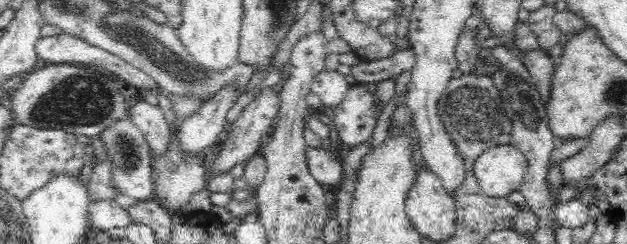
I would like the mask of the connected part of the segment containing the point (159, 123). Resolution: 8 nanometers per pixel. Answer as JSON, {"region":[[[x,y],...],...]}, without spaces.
{"region":[[[140,98],[137,102],[128,111],[128,117],[136,125],[136,128],[142,132],[152,155],[164,153],[170,145],[171,127],[166,122],[162,109],[150,105],[143,98]]]}

